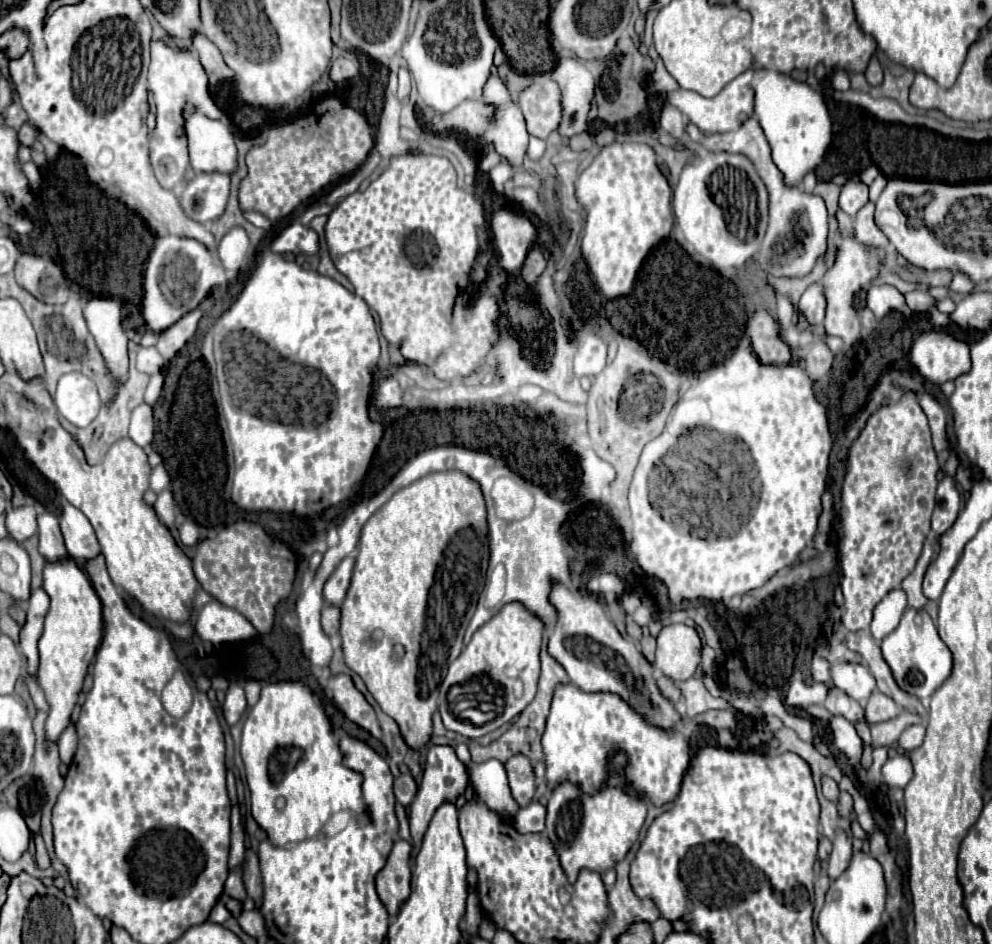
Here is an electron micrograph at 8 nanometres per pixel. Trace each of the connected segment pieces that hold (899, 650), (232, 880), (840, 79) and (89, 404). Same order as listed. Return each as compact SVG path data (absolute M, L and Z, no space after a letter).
M908 609L902 615L900 625L882 641L882 655L890 665L900 689L920 699L930 697L952 673L952 653L940 639L934 621L924 609Z
M240 867L234 869L226 883L224 883L224 893L230 895L232 899L244 899L246 897L246 891L244 891L244 883L242 883L242 873L240 873Z
M836 71L834 77L832 77L832 85L834 85L834 89L838 89L838 91L848 91L848 89L850 89L848 73L846 73L846 71Z
M66 373L60 377L54 403L58 413L74 427L88 427L102 407L96 383L82 373Z

